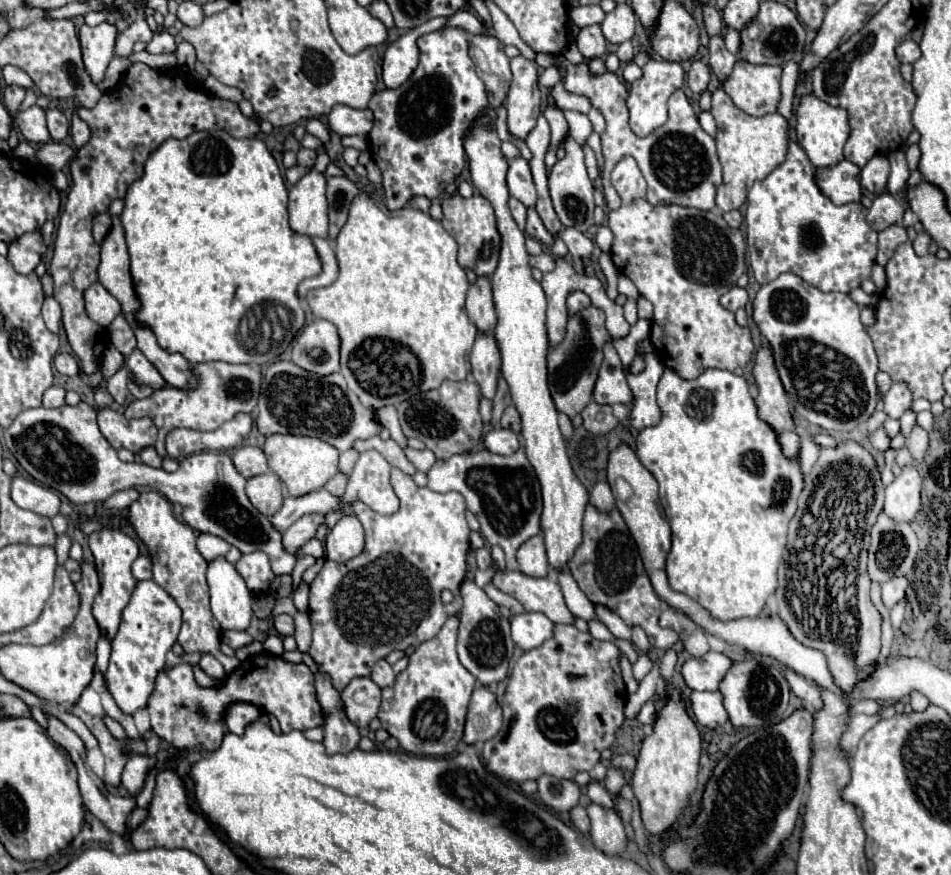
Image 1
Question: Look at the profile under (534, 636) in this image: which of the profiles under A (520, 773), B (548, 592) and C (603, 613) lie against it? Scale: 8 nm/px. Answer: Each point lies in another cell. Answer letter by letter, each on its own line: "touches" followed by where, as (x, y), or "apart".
A: touches (543, 643)
B: touches (543, 614)
C: apart

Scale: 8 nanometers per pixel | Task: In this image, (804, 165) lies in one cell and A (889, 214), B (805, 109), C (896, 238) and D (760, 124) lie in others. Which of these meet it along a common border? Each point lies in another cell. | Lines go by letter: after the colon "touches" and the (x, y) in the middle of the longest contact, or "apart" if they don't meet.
A: touches (868, 222)
B: touches (805, 154)
C: touches (876, 247)
D: touches (768, 174)

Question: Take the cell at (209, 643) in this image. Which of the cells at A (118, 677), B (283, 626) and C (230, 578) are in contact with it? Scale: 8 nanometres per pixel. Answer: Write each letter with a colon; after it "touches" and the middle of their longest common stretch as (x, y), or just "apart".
A: touches (175, 604)
B: apart
C: touches (209, 600)

